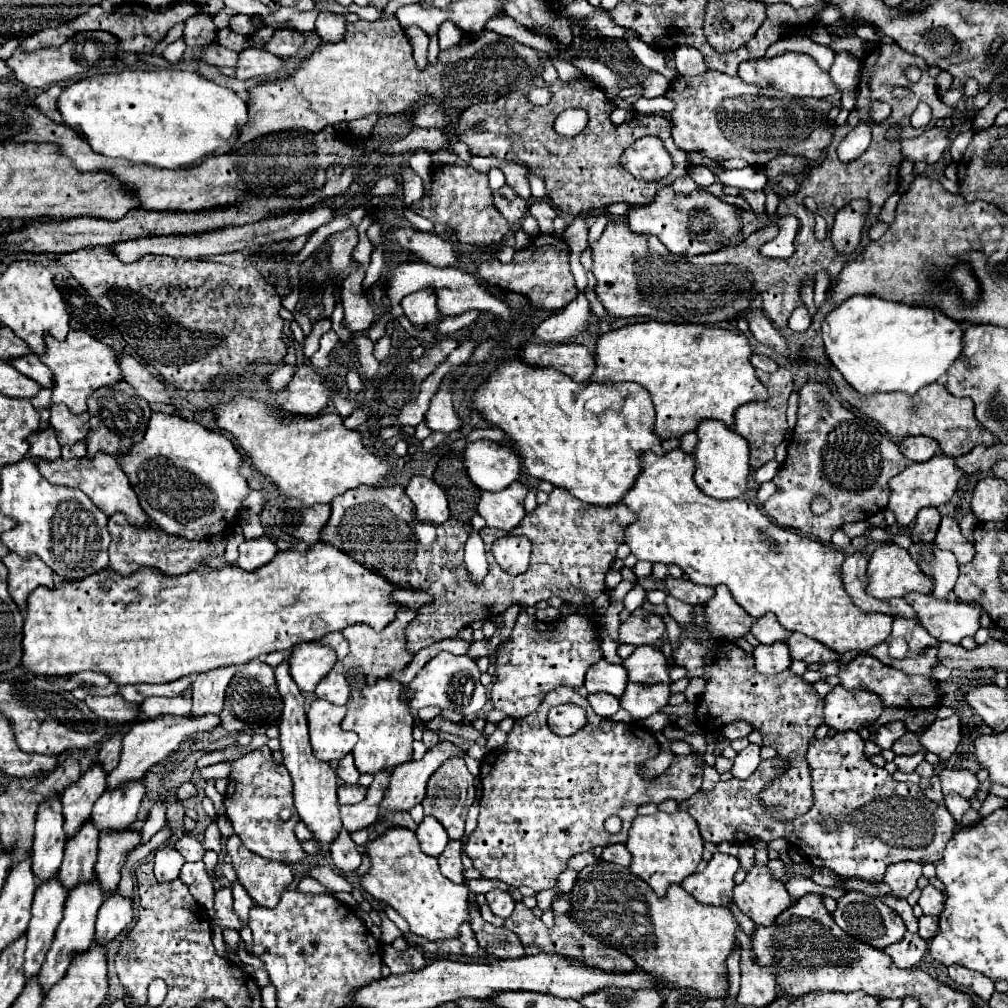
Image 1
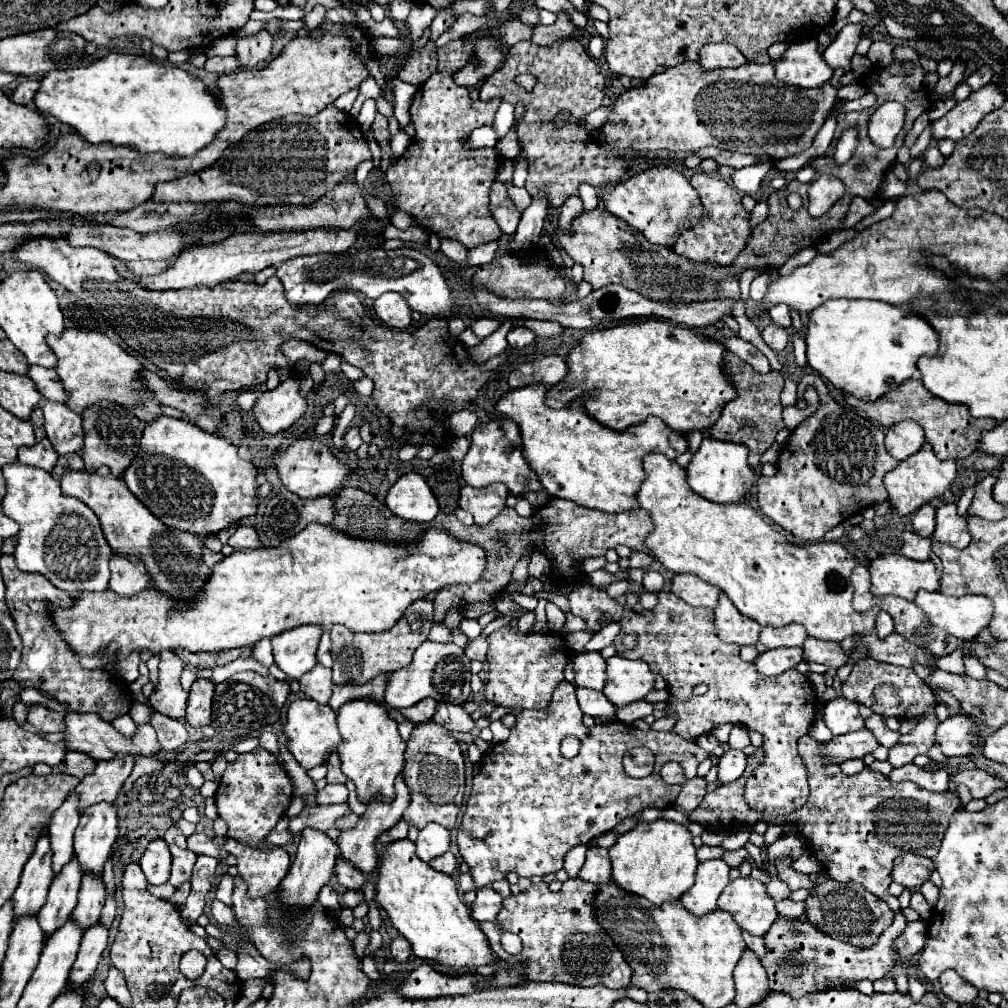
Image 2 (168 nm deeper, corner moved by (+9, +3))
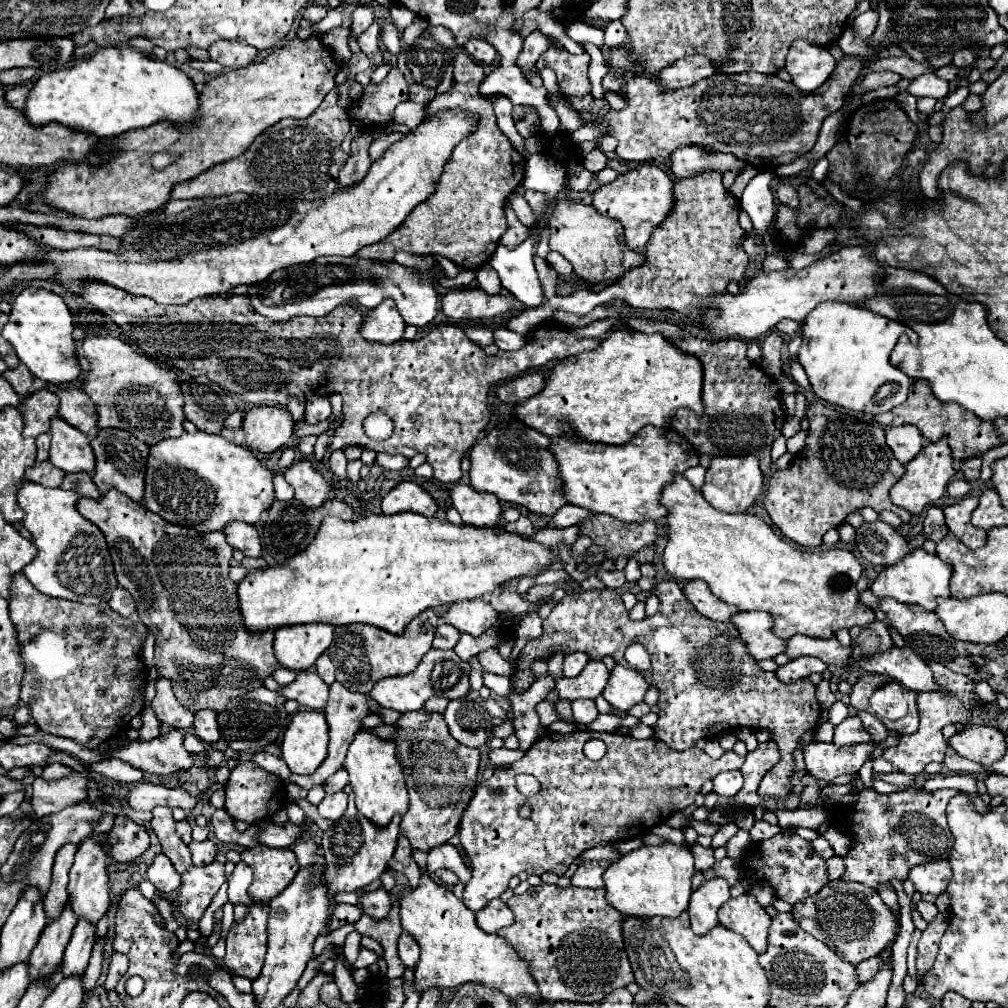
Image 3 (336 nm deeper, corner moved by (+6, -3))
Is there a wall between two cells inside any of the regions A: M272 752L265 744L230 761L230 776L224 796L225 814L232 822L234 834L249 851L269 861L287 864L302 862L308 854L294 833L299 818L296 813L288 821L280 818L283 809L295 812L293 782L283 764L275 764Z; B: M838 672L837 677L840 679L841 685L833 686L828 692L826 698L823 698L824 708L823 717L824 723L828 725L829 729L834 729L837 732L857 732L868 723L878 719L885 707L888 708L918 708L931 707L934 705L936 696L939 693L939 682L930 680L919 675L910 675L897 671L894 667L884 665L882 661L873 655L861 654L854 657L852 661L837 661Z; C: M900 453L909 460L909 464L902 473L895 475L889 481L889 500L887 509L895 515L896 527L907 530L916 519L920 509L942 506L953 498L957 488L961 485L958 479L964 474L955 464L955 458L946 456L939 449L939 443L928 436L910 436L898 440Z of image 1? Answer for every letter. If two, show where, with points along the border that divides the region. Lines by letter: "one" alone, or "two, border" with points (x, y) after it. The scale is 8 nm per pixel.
A: one
B: two, border (841, 685), (848, 689), (865, 688), (873, 691), (886, 706)
C: two, border (941, 453), (935, 454), (924, 462), (909, 462)

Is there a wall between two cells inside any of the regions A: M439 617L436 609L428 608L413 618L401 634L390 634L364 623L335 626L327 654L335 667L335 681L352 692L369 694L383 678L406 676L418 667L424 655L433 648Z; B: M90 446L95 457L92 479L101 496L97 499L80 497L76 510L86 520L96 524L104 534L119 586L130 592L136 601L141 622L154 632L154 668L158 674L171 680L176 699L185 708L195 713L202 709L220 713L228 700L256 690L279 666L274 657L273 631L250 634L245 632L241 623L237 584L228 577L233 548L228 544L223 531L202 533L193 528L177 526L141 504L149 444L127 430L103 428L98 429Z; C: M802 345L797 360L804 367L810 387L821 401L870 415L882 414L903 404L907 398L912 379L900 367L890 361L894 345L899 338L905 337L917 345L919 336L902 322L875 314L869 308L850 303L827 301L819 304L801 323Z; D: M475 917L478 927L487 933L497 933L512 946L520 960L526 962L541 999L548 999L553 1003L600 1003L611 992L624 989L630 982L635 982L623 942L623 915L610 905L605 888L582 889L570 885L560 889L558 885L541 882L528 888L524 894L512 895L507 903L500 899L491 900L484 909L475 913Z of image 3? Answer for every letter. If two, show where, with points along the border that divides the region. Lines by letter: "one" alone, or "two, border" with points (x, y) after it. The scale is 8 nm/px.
A: one
B: two, border (101, 495), (111, 487), (115, 487), (135, 501), (140, 501)
C: one
D: two, border (507, 903), (506, 905), (512, 913), (513, 919), (509, 924), (501, 927), (496, 932)

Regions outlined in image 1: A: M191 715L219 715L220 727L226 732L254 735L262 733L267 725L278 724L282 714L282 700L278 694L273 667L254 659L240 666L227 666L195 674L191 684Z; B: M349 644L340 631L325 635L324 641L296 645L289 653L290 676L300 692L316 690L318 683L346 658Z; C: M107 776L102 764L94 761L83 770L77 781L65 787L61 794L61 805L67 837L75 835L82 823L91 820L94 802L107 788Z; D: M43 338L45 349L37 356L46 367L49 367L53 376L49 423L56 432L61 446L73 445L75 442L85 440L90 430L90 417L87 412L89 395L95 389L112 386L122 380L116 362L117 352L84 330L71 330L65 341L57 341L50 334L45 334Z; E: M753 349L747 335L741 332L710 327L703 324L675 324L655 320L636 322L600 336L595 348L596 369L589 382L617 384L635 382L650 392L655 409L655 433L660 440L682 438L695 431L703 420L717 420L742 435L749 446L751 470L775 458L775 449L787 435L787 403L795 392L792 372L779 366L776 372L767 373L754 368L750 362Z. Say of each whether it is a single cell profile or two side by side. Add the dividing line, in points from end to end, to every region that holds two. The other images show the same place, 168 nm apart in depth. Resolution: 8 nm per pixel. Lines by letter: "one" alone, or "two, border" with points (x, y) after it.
A: two, border (236, 666), (236, 670), (225, 689), (223, 704), (219, 714)
B: two, border (323, 641), (335, 652), (339, 662)
C: one
D: two, border (51, 404), (63, 403), (76, 414), (86, 412)
E: two, border (757, 370), (757, 378), (766, 389), (767, 398), (742, 404), (734, 413), (733, 427)

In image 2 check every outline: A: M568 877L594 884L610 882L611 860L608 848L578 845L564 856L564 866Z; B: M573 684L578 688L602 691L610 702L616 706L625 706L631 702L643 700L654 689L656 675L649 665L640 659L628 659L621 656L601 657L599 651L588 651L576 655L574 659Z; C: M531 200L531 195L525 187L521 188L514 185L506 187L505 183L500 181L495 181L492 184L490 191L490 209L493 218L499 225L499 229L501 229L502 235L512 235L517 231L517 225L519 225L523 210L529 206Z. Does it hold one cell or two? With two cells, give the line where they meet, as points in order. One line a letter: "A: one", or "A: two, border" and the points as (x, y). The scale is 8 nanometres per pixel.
A: two, border (589, 846), (585, 852), (585, 859), (576, 875), (577, 878)
B: two, border (606, 659), (605, 675), (602, 690)
C: two, border (507, 187), (508, 197), (522, 212)

